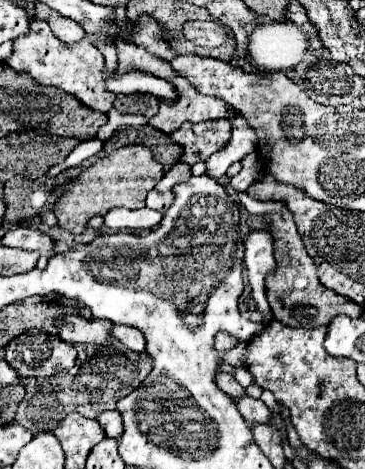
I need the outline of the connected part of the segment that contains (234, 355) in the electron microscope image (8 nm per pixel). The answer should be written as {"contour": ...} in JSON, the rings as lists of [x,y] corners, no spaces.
{"contour":[[[238,343],[234,349],[226,351],[222,357],[226,363],[234,365],[234,367],[244,367],[244,359],[246,359],[246,343]]]}

